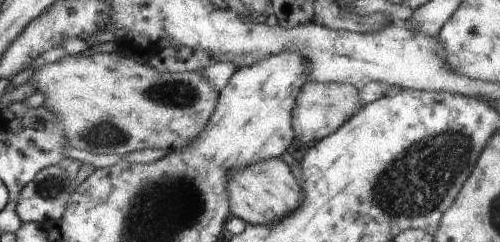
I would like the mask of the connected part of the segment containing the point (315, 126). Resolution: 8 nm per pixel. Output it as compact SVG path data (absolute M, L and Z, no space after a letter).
M308 81L296 96L292 112L294 136L303 144L320 142L330 136L344 121L358 112L358 88L346 83L318 83Z

